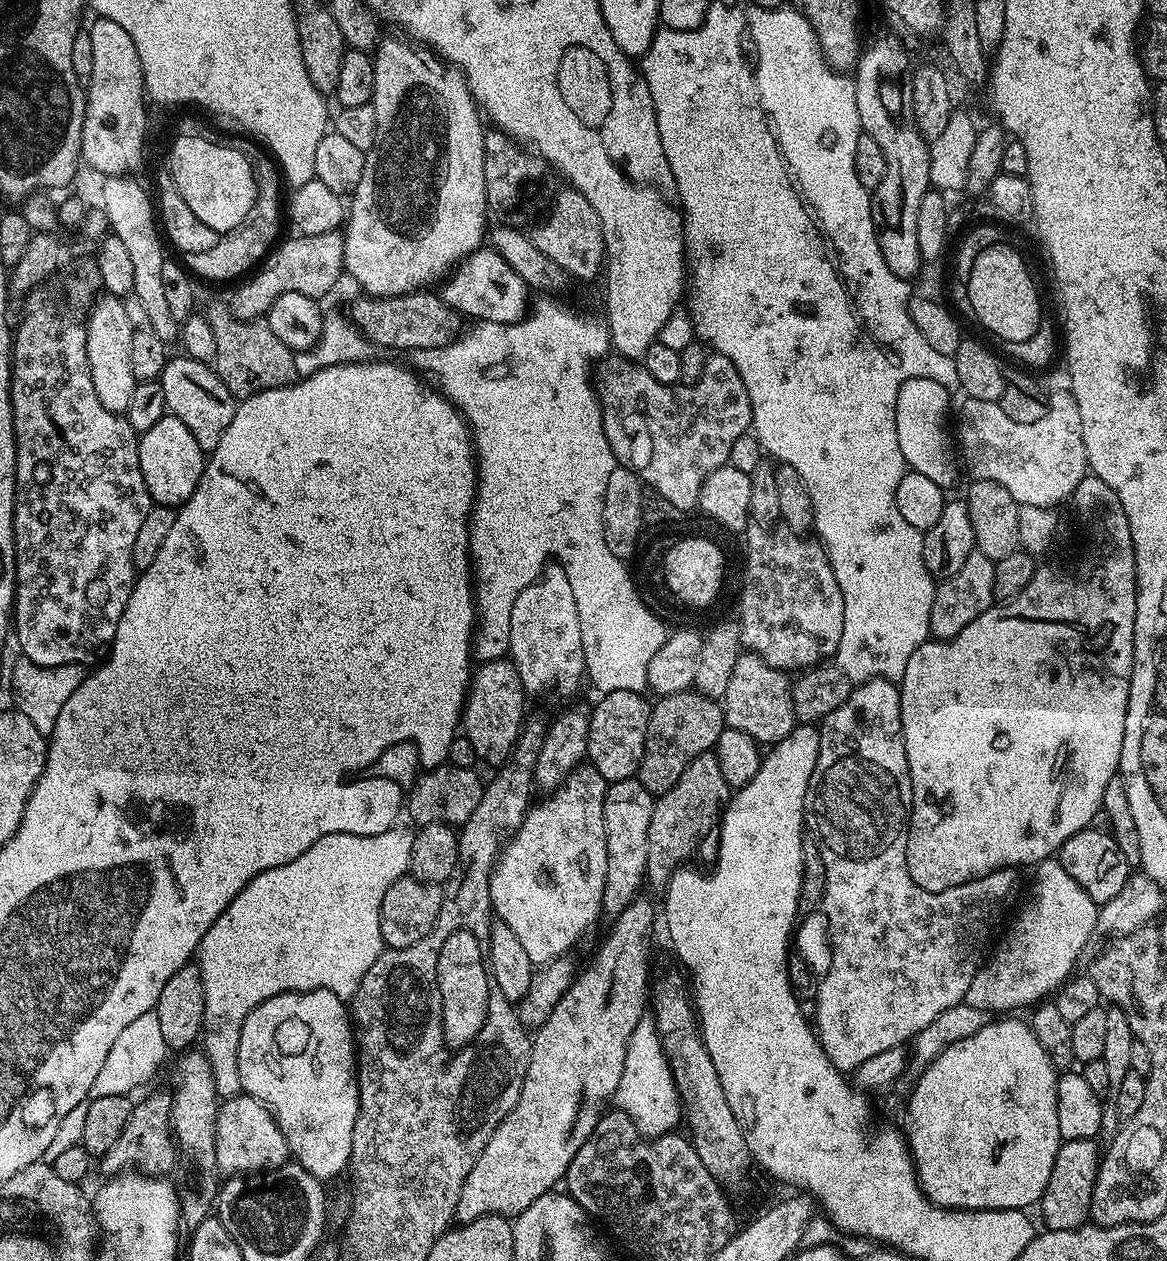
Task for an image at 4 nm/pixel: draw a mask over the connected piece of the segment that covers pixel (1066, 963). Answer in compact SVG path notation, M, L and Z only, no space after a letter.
M1049 858L1035 865L1036 881L1032 884L1032 897L1028 905L1020 912L1020 917L1012 924L1012 933L1008 936L1008 949L1000 948L996 957L989 959L976 973L970 990L966 990L964 1003L975 1006L977 1010L986 1010L990 1014L1012 1014L1015 1008L1026 1004L1035 1005L1044 995L1055 993L1066 980L1073 975L1072 967L1076 959L1084 952L1084 904L1085 897L1080 891L1078 882L1066 874L1059 859Z

